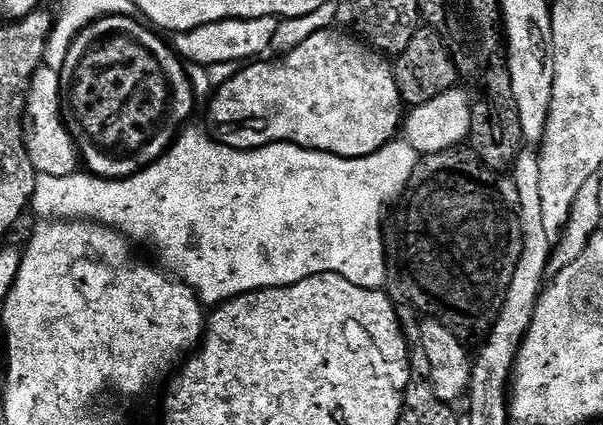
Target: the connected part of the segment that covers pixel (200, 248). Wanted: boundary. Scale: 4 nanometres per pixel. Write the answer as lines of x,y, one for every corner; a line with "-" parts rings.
182,131
173,141
173,147
165,155
158,158
154,164
149,164
141,172
136,172
134,176
106,178
92,174
84,174
85,176
70,174
67,177
38,175
31,201
32,211
37,211
41,218
49,222
87,220
105,224
108,228
122,232
130,241
142,240
143,243
150,244
157,251
158,258
162,260
160,263
176,279
193,289
194,294
205,306
223,304
226,300
233,300
248,292
262,292
265,288
286,288
303,281
303,279
311,278
315,274
327,274
328,272
339,274
343,278
347,278
347,282
355,282
355,286
360,288
381,290
386,287
385,279
389,276
389,264
385,261
385,232
381,229
385,224
385,207
400,192
402,195
408,189
409,179
413,176
413,171
417,169
419,159
417,151
404,138
390,140
388,144
383,145
378,152
370,156
343,158
342,156
332,156
330,152
316,152
310,148
300,148
298,144
268,144
262,148
252,148
250,152
241,152
237,148
229,148
226,144
221,143
208,131
205,132

